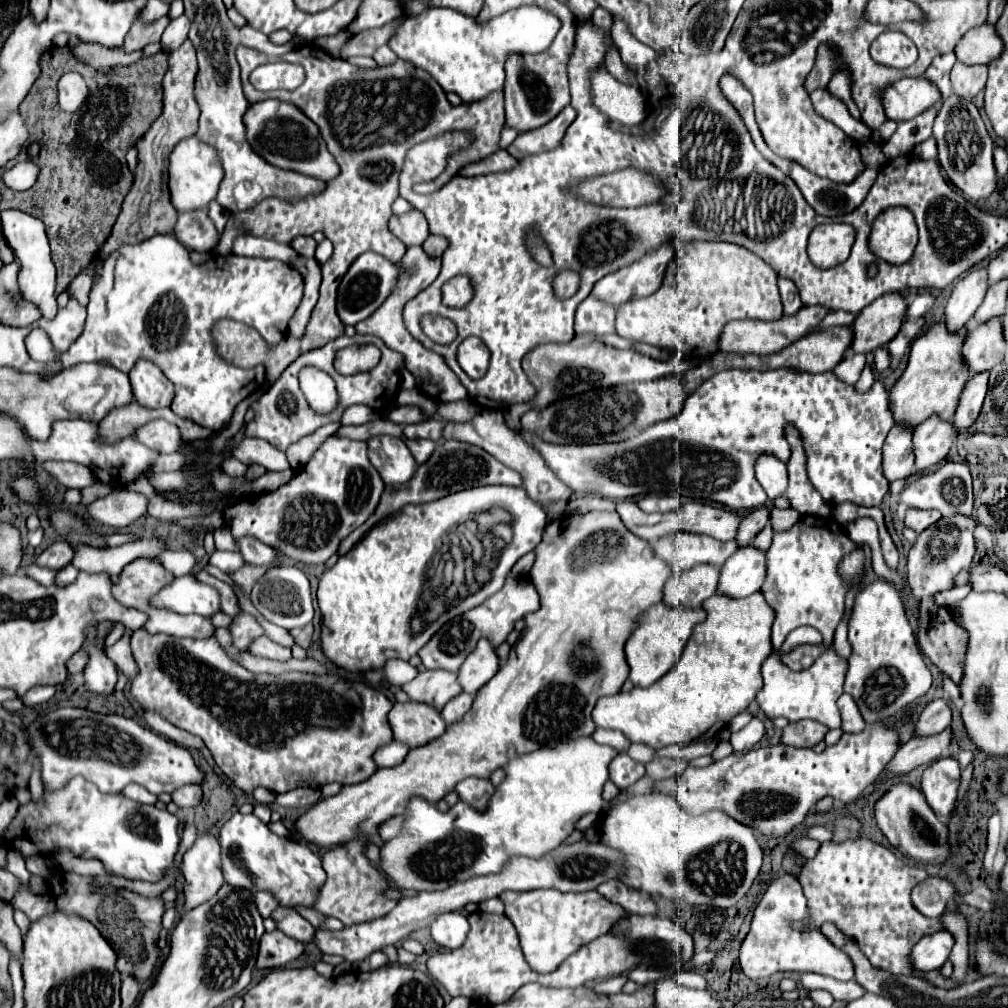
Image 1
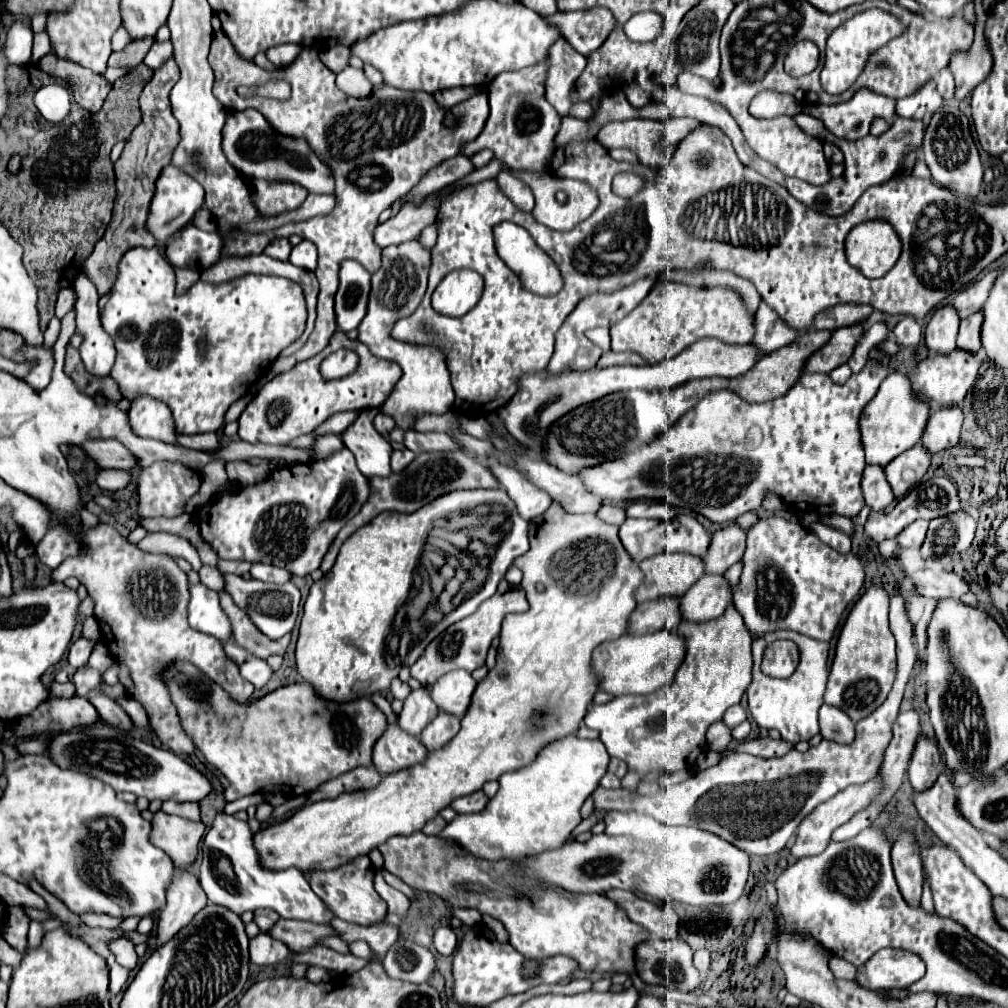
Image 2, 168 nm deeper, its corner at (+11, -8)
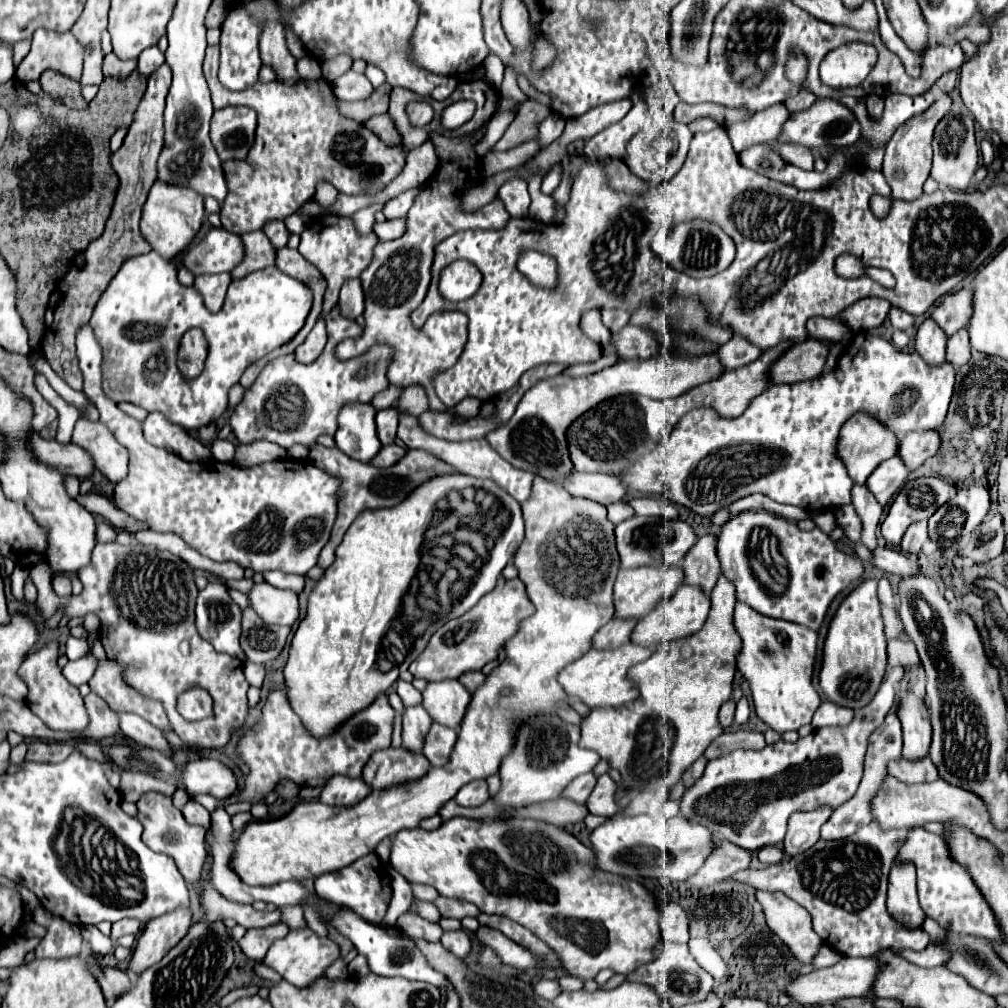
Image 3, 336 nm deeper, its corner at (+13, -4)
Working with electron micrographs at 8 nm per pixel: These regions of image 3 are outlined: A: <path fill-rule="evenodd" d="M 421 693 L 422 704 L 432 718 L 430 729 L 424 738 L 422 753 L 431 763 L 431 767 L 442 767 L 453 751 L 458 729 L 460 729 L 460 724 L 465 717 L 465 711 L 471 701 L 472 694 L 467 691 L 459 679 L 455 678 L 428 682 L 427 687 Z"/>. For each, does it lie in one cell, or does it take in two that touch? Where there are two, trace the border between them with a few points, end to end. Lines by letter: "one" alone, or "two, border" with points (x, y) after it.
A: two, border (432, 721), (438, 721), (457, 730)

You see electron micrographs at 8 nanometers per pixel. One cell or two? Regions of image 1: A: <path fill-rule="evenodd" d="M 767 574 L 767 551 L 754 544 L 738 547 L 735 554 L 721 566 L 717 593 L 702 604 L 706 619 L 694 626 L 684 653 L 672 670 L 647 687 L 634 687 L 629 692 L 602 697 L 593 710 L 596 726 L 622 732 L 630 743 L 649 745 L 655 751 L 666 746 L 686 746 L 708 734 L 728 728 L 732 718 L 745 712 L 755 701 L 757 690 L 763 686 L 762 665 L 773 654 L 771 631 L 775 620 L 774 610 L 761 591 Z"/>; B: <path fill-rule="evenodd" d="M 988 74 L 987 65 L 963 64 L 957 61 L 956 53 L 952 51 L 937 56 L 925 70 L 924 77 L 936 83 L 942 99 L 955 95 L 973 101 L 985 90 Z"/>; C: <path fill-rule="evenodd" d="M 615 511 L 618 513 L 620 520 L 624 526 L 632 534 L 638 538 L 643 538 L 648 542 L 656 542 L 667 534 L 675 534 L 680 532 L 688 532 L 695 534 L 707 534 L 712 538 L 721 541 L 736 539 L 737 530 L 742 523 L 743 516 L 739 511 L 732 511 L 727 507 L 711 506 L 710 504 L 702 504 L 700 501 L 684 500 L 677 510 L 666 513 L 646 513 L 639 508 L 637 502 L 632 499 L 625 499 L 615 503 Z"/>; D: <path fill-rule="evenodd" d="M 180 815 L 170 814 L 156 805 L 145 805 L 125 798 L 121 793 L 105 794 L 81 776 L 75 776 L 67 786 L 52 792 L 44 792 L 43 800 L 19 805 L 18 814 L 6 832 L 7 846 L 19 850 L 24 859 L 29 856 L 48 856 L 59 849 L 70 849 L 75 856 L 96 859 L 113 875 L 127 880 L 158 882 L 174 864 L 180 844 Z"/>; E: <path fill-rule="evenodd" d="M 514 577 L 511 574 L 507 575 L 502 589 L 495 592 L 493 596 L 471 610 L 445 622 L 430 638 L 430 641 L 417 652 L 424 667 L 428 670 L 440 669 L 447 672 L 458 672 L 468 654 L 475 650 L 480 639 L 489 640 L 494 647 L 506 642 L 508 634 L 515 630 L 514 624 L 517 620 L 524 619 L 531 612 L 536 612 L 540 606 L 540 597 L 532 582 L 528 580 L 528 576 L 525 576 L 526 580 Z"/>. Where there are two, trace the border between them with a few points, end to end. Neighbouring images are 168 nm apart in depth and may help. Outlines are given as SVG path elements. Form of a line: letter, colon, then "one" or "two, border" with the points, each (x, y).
A: two, border (760, 591), (758, 590), (744, 597), (731, 597), (720, 592), (717, 593)
B: two, border (956, 60), (949, 73), (950, 87), (953, 94)
C: one
D: one
E: one

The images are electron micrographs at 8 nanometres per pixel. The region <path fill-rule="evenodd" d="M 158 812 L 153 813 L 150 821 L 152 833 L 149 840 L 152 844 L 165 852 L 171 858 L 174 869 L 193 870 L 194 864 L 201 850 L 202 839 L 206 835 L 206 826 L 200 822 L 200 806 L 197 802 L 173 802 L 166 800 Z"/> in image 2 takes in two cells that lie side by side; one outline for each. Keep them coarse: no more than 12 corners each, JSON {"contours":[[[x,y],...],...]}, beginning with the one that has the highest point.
{"contours":[[[166,800],[160,810],[169,815],[200,821],[197,802]],[[153,813],[149,840],[174,869],[193,870],[203,822]]]}

